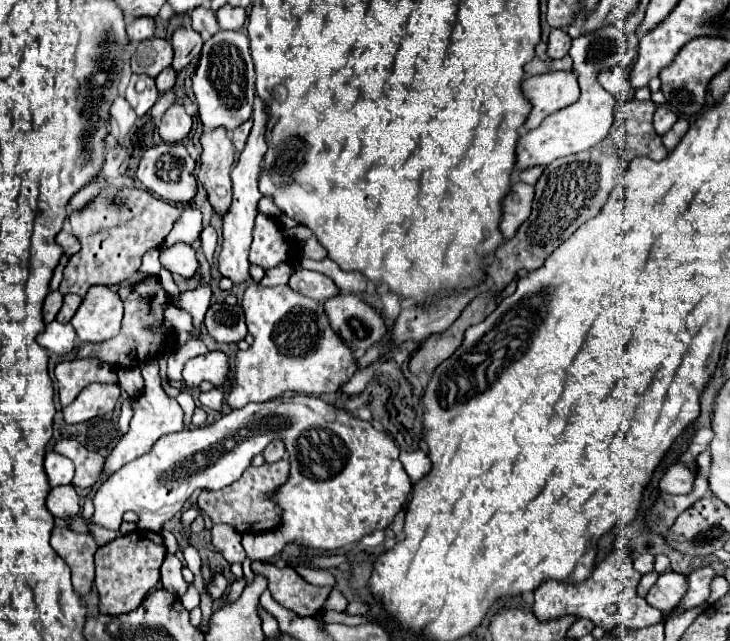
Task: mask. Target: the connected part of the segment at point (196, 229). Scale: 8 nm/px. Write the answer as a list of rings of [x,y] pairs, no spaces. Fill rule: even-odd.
[[[186,207],[182,211],[182,217],[178,219],[174,229],[166,237],[166,245],[168,247],[172,247],[176,243],[192,245],[200,237],[200,233],[202,233],[202,213],[194,207]]]

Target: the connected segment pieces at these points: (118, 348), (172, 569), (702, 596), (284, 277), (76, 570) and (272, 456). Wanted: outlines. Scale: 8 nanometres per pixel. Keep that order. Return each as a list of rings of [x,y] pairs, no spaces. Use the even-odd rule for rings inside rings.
[[[146,277],[130,287],[122,287],[118,293],[124,301],[124,319],[120,333],[104,343],[96,343],[96,345],[84,343],[78,349],[78,357],[98,357],[100,361],[108,363],[114,369],[128,369],[128,367],[138,367],[152,357],[158,357],[160,351],[164,349],[164,343],[170,343],[166,337],[160,337],[160,329],[164,321],[162,309],[168,303],[168,293],[160,285],[158,277]],[[150,325],[154,325],[154,329],[148,329]]]
[[[167,553],[164,563],[162,563],[162,585],[166,591],[174,593],[174,595],[184,595],[186,593],[186,583],[182,579],[182,568],[183,565],[180,560],[175,556],[175,554]]]
[[[700,567],[700,569],[694,569],[692,573],[688,573],[686,575],[688,591],[686,591],[680,607],[676,607],[676,611],[672,611],[672,613],[684,613],[688,609],[694,609],[694,607],[700,607],[702,603],[706,603],[706,599],[710,595],[712,577],[714,577],[712,567]]]
[[[283,263],[266,271],[266,274],[260,284],[265,287],[285,285],[294,272],[292,263]]]
[[[64,525],[52,531],[52,549],[68,563],[76,593],[86,595],[94,583],[94,553],[96,541],[86,533],[74,533]]]
[[[272,441],[266,449],[264,449],[264,459],[268,461],[268,463],[274,463],[274,461],[280,461],[282,457],[284,457],[284,453],[286,453],[286,447],[284,447],[284,441]]]

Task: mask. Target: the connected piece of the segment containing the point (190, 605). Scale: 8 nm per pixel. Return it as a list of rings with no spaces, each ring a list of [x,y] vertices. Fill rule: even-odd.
[[[190,585],[187,593],[180,598],[180,601],[183,607],[190,612],[194,607],[199,606],[200,597],[197,590]]]

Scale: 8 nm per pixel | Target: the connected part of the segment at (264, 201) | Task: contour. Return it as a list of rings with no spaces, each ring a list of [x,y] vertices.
[[[262,197],[258,203],[258,212],[264,213],[269,217],[279,217],[281,215],[281,211],[276,207],[273,203],[271,197]]]

